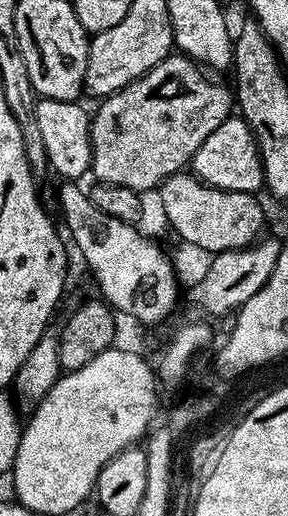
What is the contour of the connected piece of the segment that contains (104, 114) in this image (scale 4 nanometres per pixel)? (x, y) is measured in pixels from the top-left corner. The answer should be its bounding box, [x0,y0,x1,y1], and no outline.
[91,55,233,195]

